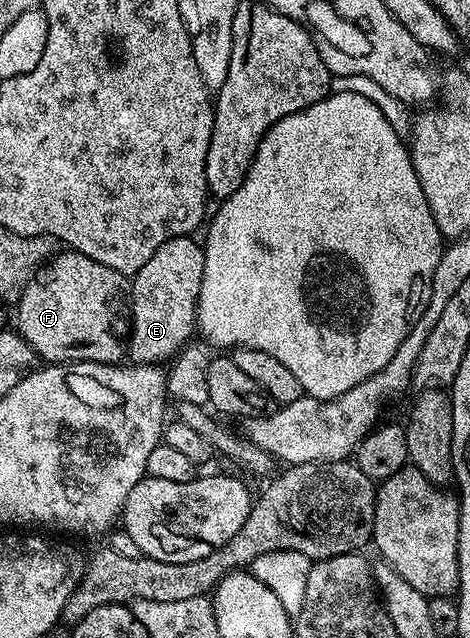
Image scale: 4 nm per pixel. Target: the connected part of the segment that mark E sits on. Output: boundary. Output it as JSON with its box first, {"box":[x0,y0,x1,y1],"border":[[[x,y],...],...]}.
{"box":[128,236,205,365],"border":[[[193,236],[173,237],[152,254],[152,259],[140,267],[140,271],[132,277],[132,297],[134,293],[134,314],[130,317],[130,349],[128,345],[128,357],[131,362],[139,365],[152,365],[166,363],[177,354],[179,349],[185,347],[195,336],[196,322],[198,320],[198,296],[200,295],[200,283],[204,279],[204,255],[205,248],[194,242]]]}

